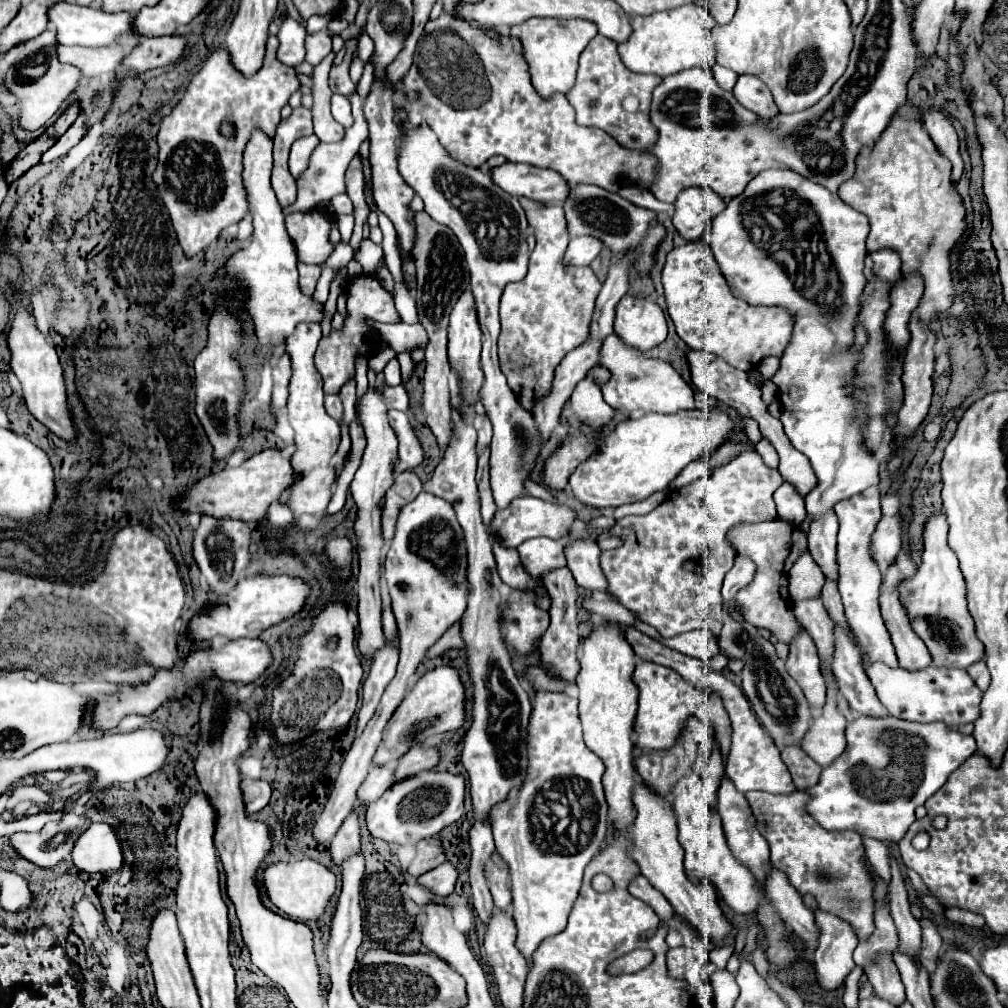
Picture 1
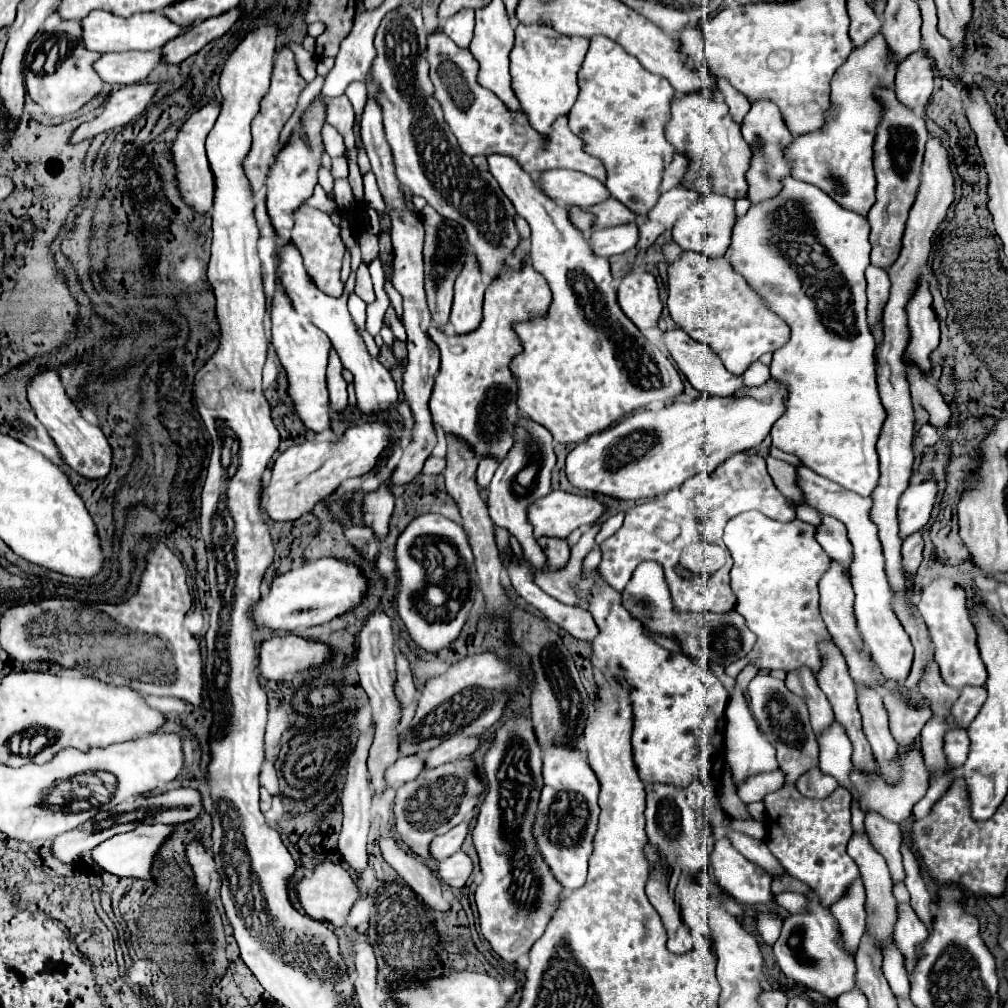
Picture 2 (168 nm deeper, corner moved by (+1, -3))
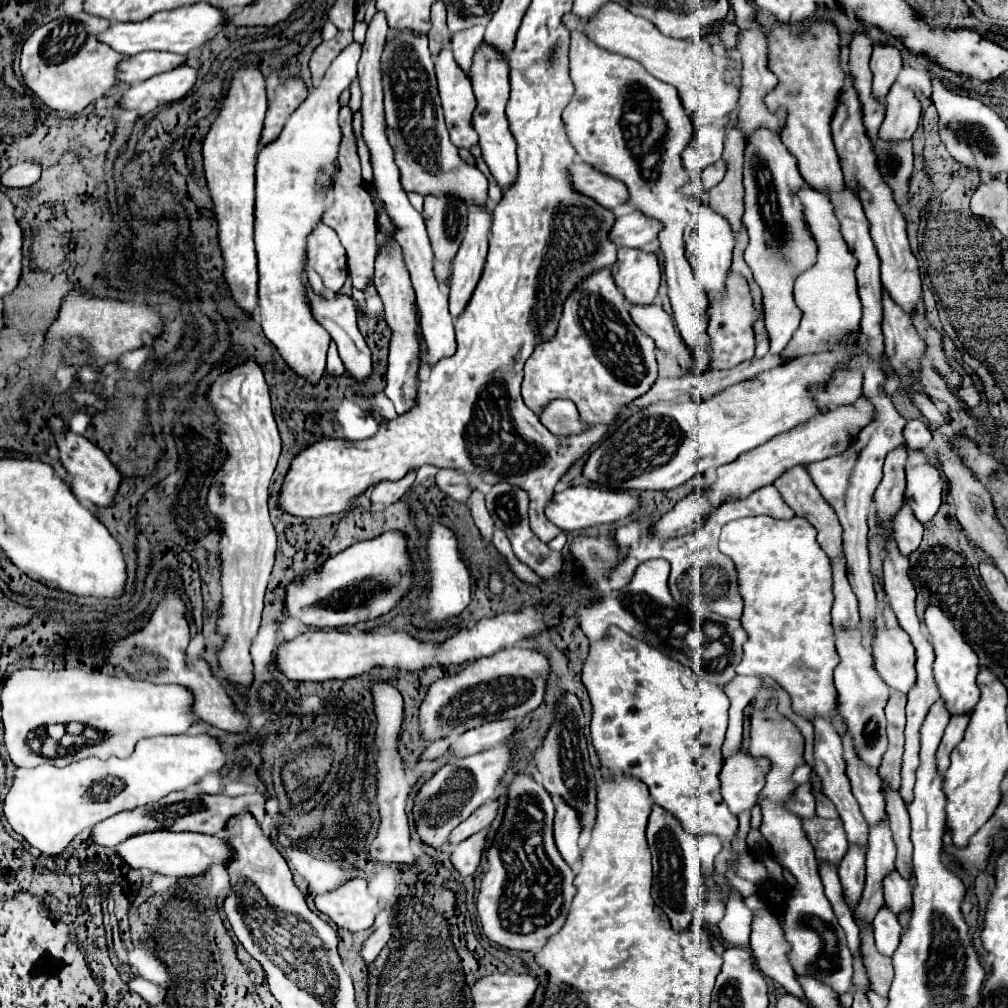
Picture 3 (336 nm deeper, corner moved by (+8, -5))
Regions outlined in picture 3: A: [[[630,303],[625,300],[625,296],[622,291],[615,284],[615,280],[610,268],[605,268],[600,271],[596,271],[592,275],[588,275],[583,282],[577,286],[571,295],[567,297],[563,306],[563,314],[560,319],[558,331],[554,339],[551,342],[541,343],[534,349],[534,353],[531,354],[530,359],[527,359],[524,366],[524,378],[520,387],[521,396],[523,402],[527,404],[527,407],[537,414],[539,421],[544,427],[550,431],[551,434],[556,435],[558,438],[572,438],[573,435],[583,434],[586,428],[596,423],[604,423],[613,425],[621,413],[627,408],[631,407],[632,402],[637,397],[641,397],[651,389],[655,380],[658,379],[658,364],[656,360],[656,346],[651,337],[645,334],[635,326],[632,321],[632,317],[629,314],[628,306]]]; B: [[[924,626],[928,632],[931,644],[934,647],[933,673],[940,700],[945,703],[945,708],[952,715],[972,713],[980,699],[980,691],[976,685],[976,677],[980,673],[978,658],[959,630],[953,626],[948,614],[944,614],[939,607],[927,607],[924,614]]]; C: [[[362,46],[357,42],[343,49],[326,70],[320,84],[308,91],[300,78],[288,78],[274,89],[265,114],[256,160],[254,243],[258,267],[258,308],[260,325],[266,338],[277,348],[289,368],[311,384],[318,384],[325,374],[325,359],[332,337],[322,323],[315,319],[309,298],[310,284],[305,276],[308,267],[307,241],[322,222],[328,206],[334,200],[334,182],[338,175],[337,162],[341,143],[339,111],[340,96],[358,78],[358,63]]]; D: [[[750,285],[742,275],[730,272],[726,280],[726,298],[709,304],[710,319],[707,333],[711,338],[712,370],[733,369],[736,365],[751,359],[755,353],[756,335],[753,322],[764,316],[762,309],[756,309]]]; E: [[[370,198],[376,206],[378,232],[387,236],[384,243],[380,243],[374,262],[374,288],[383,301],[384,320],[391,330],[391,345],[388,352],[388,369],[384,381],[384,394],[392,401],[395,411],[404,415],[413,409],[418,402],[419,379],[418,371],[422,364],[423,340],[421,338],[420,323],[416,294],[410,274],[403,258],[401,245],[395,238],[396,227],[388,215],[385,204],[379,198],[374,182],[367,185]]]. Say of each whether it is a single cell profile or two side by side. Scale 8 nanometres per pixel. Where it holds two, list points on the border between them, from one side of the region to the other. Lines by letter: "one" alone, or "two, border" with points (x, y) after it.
A: two, border (538, 414), (549, 400), (568, 398), (577, 408), (586, 427)
B: one
C: two, border (309, 91), (297, 108), (285, 120), (282, 129), (276, 137), (268, 143), (261, 145)
D: one
E: one

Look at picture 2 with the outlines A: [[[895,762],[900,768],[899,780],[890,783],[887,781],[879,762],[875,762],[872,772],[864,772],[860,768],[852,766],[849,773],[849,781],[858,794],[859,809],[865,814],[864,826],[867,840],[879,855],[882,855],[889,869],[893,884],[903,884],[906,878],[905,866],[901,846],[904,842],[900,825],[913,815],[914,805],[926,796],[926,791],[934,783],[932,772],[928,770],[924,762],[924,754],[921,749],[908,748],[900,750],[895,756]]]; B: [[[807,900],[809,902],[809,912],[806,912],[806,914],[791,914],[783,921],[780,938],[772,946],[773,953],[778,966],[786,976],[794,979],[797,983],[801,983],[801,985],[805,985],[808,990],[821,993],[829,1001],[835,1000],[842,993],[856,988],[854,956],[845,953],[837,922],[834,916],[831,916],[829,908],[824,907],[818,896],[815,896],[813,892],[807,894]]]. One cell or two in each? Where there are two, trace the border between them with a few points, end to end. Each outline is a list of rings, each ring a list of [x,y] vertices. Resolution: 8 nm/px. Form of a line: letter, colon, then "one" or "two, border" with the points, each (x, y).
A: two, border (865, 814), (867, 812), (876, 813), (885, 820), (899, 826)
B: one

